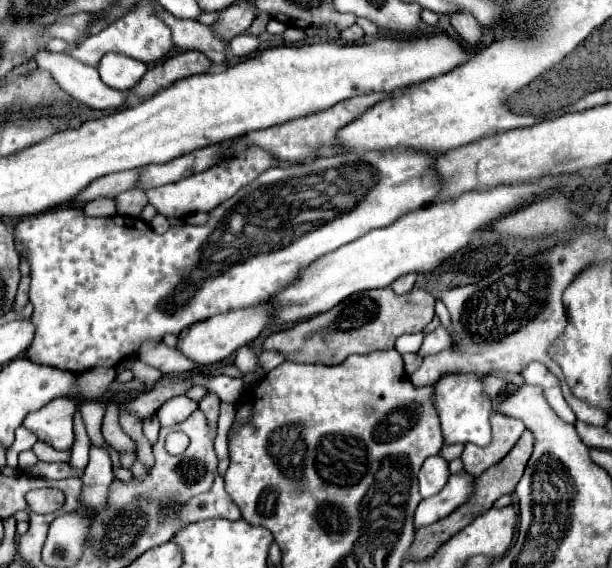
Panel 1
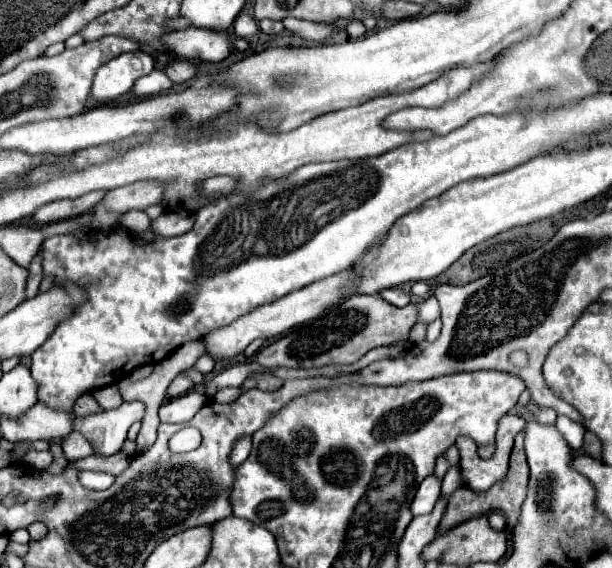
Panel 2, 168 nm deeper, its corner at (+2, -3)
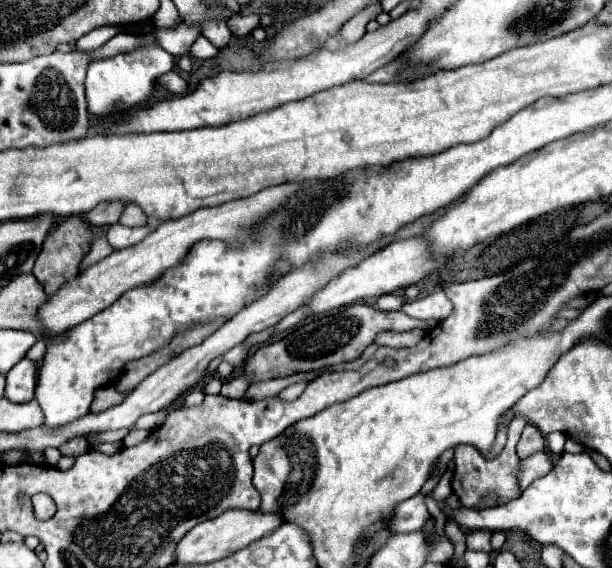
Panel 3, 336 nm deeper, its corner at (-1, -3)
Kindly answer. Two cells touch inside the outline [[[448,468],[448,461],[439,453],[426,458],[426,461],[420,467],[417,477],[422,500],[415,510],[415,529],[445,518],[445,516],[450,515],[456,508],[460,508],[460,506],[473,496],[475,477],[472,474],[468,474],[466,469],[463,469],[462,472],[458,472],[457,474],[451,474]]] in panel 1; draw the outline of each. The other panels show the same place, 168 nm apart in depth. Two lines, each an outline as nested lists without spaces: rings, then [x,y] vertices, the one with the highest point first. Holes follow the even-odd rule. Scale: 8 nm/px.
[[[439,453],[426,458],[417,474],[422,499],[430,498],[442,491],[451,476],[448,468],[448,461]]]
[[[466,469],[457,474],[451,474],[439,494],[424,498],[418,504],[415,515],[415,529],[430,525],[445,518],[471,499],[475,490],[475,477]]]

